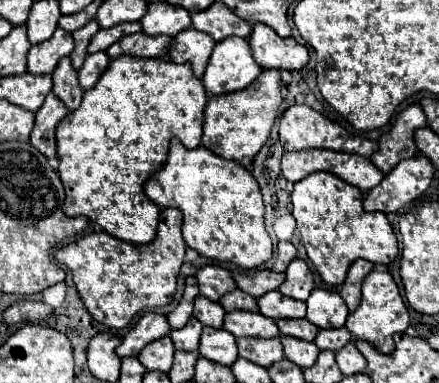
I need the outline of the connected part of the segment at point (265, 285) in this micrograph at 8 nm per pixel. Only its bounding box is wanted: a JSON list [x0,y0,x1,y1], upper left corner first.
[234,271,284,297]

